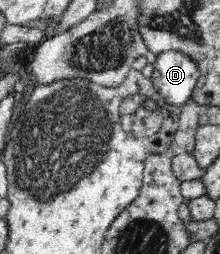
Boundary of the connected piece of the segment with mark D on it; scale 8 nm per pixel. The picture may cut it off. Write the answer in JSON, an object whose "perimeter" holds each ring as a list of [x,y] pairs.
{"perimeter":[[[165,51],[154,55],[151,81],[158,95],[168,104],[183,107],[200,81],[194,60],[183,53]]]}

